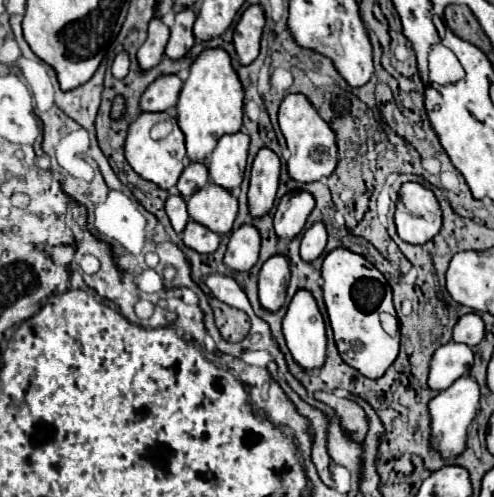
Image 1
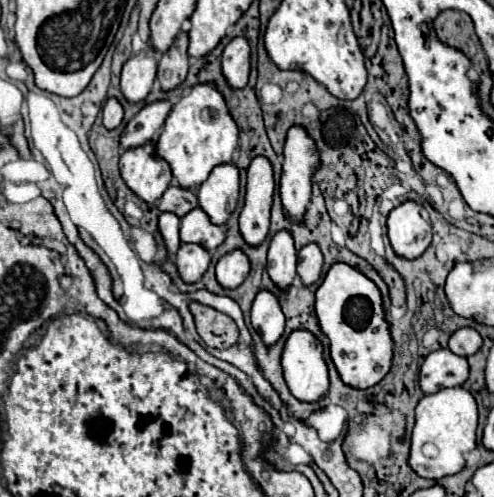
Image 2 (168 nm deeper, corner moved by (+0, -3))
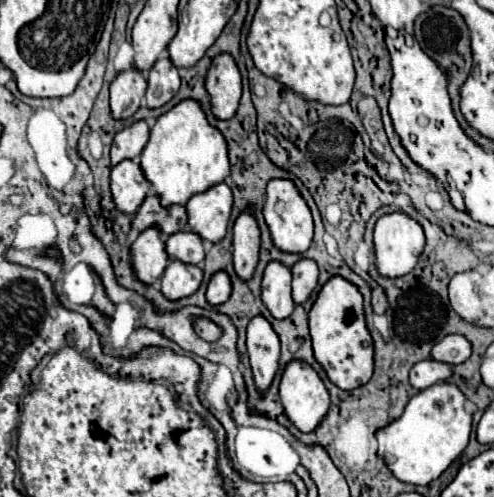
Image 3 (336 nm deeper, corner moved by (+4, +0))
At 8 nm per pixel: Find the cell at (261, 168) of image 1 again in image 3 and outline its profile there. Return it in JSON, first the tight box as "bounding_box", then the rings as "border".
{"bounding_box":[233,208,261,280],"border":[[[245,208],[233,224],[233,264],[235,272],[249,280],[259,260],[261,232],[253,214],[253,208]]]}

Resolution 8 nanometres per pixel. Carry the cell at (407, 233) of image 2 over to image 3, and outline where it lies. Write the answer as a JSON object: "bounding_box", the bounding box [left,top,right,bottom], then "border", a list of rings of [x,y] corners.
{"bounding_box":[375,212,425,278],"border":[[[391,212],[383,214],[377,224],[375,224],[375,258],[377,258],[377,268],[383,276],[395,278],[411,272],[417,264],[419,254],[423,252],[425,246],[425,234],[423,228],[417,220],[413,220],[405,212]]]}

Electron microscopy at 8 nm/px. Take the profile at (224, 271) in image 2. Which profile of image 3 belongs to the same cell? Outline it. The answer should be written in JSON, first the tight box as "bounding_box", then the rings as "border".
{"bounding_box":[207,270,231,304],"border":[[[219,270],[213,274],[209,286],[207,286],[207,300],[211,304],[223,304],[231,294],[231,278],[225,270]]]}

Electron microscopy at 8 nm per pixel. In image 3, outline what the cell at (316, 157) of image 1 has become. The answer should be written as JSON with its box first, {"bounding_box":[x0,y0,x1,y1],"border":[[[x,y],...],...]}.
{"bounding_box":[263,178,313,252],"border":[[[277,178],[267,184],[267,200],[265,200],[263,214],[277,248],[285,252],[305,252],[309,248],[313,238],[313,218],[307,202],[301,198],[293,180]]]}

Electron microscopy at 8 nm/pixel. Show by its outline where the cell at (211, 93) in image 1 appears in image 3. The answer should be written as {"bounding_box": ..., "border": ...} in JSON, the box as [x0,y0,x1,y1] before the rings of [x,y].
{"bounding_box":[141,100,229,206],"border":[[[181,100],[169,112],[161,114],[151,128],[151,138],[141,152],[141,168],[163,206],[187,204],[193,194],[205,192],[209,186],[223,182],[229,174],[225,136],[209,124],[197,100]]]}

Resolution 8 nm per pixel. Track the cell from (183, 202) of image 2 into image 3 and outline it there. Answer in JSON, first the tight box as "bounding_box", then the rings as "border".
{"bounding_box":[133,194,187,236],"border":[[[149,194],[133,218],[133,228],[143,230],[149,226],[159,226],[165,236],[179,232],[187,226],[187,210],[181,204],[163,206],[157,194]]]}

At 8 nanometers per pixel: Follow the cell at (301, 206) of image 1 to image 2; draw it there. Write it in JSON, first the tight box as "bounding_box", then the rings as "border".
{"bounding_box":[267,231,297,289],"border":[[[279,231],[269,245],[267,273],[279,289],[287,289],[291,287],[297,275],[295,267],[297,267],[297,251],[293,247],[293,239],[287,231]]]}

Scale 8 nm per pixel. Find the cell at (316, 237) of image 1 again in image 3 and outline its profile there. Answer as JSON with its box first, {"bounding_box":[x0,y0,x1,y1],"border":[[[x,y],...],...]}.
{"bounding_box":[291,258,319,304],"border":[[[301,258],[299,262],[295,262],[291,272],[293,272],[293,300],[295,304],[303,304],[313,292],[313,288],[317,286],[319,268],[315,260]]]}

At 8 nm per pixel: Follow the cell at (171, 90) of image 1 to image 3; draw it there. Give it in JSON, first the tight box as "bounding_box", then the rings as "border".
{"bounding_box":[111,120,149,166],"border":[[[145,120],[125,126],[121,132],[115,134],[115,140],[111,146],[111,164],[115,166],[125,158],[135,160],[145,148],[147,140],[149,140],[149,126]]]}

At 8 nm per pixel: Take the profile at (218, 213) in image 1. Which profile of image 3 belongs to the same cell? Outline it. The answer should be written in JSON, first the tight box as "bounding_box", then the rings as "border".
{"bounding_box":[167,230,205,264],"border":[[[193,230],[175,232],[167,238],[167,254],[171,260],[183,260],[187,264],[199,264],[205,258],[203,238]]]}

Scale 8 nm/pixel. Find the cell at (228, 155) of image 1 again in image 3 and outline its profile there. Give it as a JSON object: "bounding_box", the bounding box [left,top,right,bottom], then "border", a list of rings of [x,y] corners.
{"bounding_box":[185,182,231,242],"border":[[[225,182],[207,188],[207,192],[191,196],[191,200],[185,204],[191,230],[197,232],[203,240],[219,242],[227,232],[231,204],[231,188]]]}

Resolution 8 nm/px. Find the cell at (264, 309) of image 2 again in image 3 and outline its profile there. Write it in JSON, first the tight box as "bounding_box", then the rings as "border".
{"bounding_box":[247,314,279,390],"border":[[[261,314],[249,320],[247,350],[257,388],[259,390],[269,388],[279,368],[279,336]]]}

